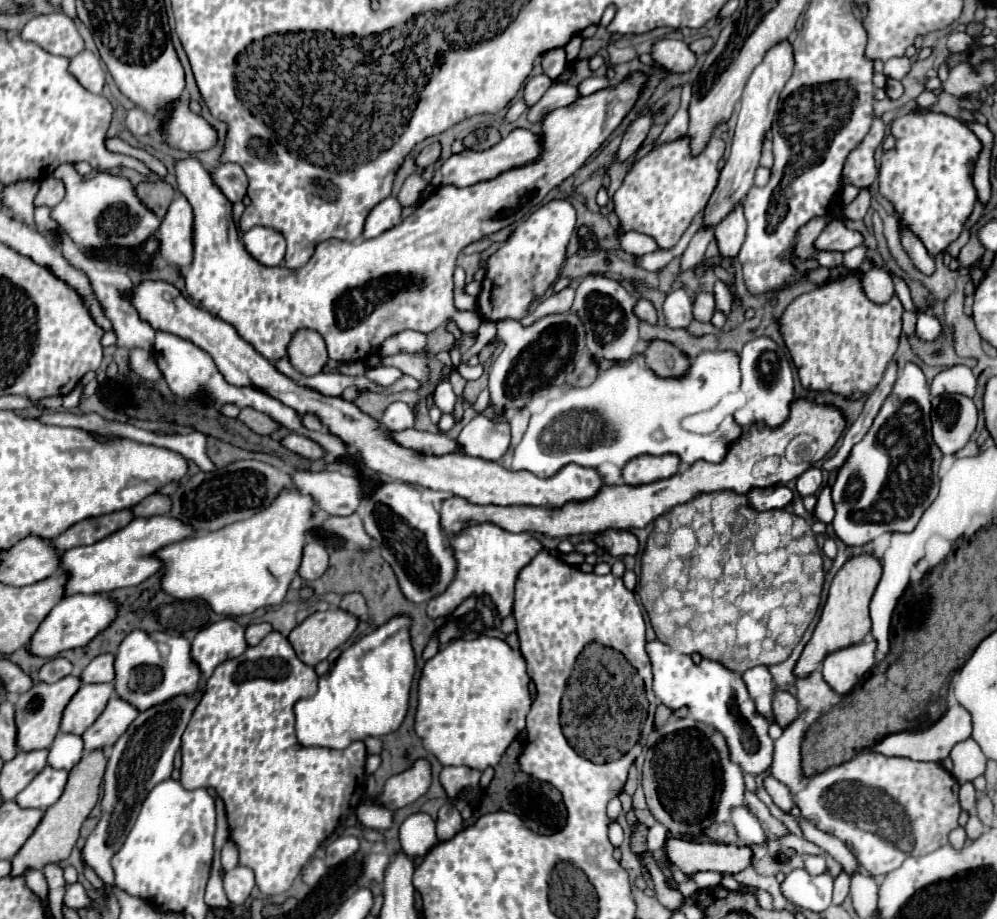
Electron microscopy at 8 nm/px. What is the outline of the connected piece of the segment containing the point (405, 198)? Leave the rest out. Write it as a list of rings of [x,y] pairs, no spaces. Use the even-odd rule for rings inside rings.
[[[412,173],[412,175],[404,181],[404,185],[402,185],[400,193],[398,193],[400,205],[414,205],[414,203],[420,199],[424,187],[426,187],[426,181],[420,177],[420,173]]]

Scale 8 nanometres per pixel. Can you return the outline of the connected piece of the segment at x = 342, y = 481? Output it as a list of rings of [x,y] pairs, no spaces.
[[[296,471],[294,485],[302,493],[312,495],[316,505],[328,515],[346,517],[358,511],[362,503],[362,483],[358,475],[344,475],[340,471]]]

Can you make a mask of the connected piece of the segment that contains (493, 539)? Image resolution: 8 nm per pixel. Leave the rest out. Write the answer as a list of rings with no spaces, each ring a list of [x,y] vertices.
[[[478,523],[478,525],[470,525],[464,527],[460,533],[456,533],[450,541],[456,561],[458,561],[458,573],[450,585],[450,589],[446,589],[446,593],[442,593],[442,597],[436,597],[434,601],[428,601],[428,617],[430,619],[438,619],[438,617],[446,617],[450,613],[454,613],[454,609],[468,597],[468,595],[490,595],[494,605],[500,611],[500,617],[506,617],[512,613],[512,605],[514,605],[514,583],[518,579],[518,573],[538,555],[538,551],[544,549],[544,545],[532,537],[530,533],[508,533],[502,527],[494,525],[494,523]]]

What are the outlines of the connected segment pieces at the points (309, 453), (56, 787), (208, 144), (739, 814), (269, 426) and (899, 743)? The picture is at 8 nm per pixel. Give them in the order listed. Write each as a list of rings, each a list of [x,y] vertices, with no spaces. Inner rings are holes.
[[[290,433],[280,441],[286,449],[306,457],[306,459],[322,459],[326,453],[322,453],[322,449],[318,449],[318,445],[314,445],[314,441],[310,441],[308,437],[302,437],[298,433]]]
[[[46,765],[46,769],[42,769],[42,773],[38,773],[32,783],[28,787],[24,787],[18,795],[16,795],[16,803],[20,807],[34,807],[34,809],[48,809],[50,805],[54,805],[68,781],[68,773],[66,771],[58,771],[58,769],[50,769],[50,765]]]
[[[190,95],[174,109],[170,121],[160,127],[162,139],[180,151],[200,153],[208,151],[218,143],[218,131],[198,113],[190,111]]]
[[[748,807],[732,809],[730,811],[730,821],[736,827],[736,835],[738,835],[736,845],[740,845],[740,847],[742,845],[746,845],[746,847],[750,847],[750,845],[764,845],[770,839],[776,839],[760,825],[756,815]]]
[[[244,407],[244,409],[240,411],[238,419],[240,419],[242,423],[246,423],[246,425],[248,425],[252,431],[256,431],[258,435],[270,435],[270,433],[274,433],[274,431],[278,429],[278,423],[270,421],[270,417],[266,417],[264,413],[254,411],[252,407]]]
[[[954,703],[948,707],[946,715],[942,719],[938,719],[932,727],[924,729],[924,731],[916,731],[916,733],[894,733],[894,735],[888,735],[884,737],[882,741],[878,741],[872,751],[878,751],[882,755],[894,755],[894,757],[908,757],[908,759],[914,759],[914,761],[944,761],[948,755],[950,755],[950,749],[960,743],[960,741],[966,741],[972,733],[972,719],[970,719],[970,713]]]

